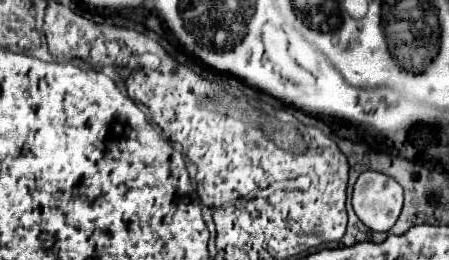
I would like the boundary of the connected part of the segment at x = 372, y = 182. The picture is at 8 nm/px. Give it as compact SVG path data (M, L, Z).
M365 171L359 175L353 189L353 209L365 227L371 231L389 231L403 207L403 189L389 175Z

